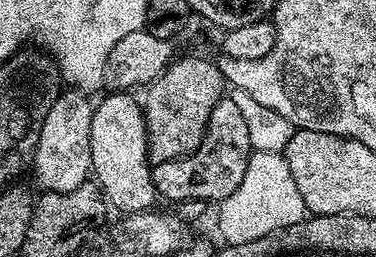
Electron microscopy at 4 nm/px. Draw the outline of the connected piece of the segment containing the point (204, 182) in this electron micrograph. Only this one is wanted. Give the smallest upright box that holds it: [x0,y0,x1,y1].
[152,98,253,202]

